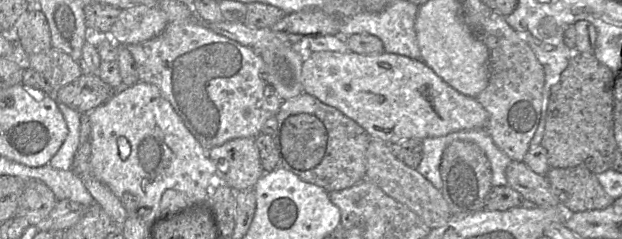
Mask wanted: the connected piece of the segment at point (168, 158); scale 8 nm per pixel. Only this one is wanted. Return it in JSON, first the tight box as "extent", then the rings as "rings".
{"extent":[88,82,217,223],"rings":[[[137,82],[114,94],[96,107],[88,118],[91,124],[91,174],[120,200],[127,216],[149,223],[159,213],[193,203],[210,203],[210,190],[217,181],[217,170],[208,151],[186,128],[170,102],[153,84]]]}

